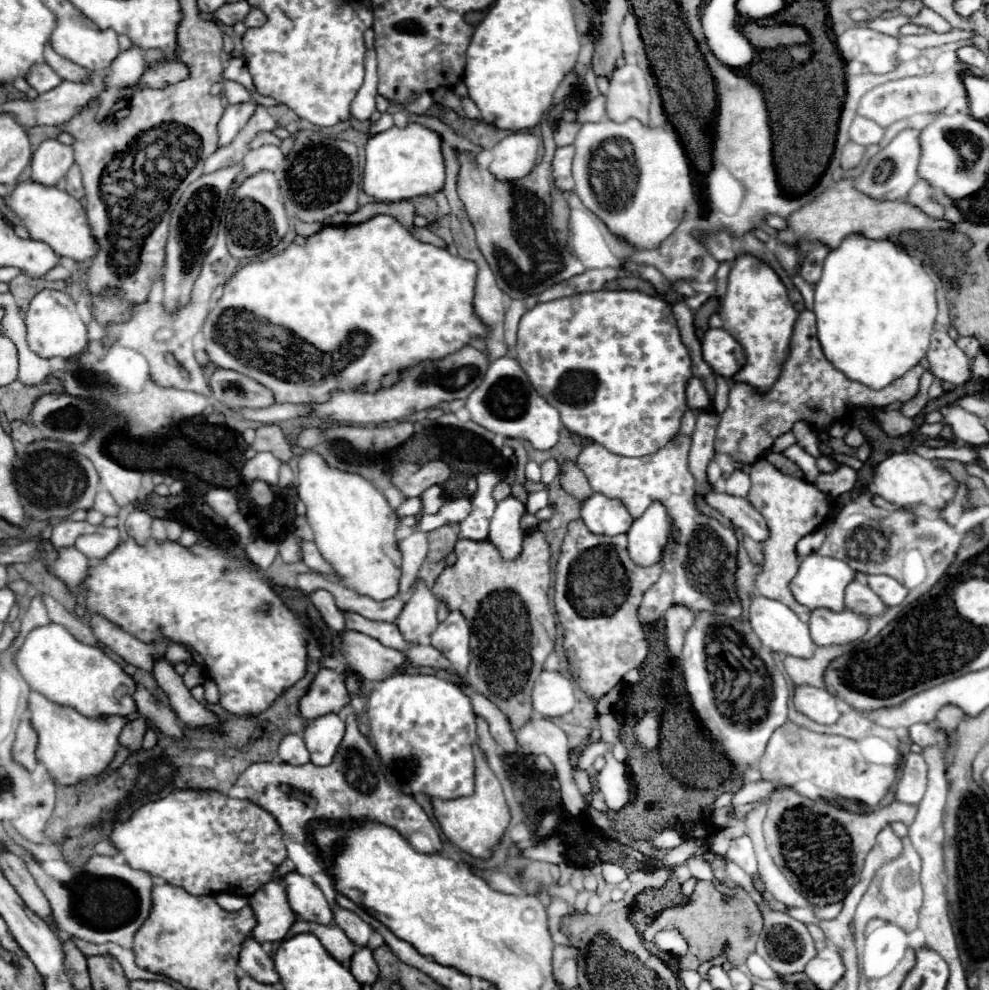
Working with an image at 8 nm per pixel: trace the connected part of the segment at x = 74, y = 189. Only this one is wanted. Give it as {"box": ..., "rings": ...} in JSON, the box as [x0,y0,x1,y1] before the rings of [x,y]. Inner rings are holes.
{"box":[65,164,85,198],"rings":[[[73,164],[67,172],[67,188],[65,188],[71,196],[75,198],[83,198],[85,196],[85,190],[83,190],[83,184],[81,184],[81,170],[77,164]]]}

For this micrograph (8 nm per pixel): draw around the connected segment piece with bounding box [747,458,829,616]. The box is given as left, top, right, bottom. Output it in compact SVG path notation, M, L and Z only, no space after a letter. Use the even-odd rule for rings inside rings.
M759 458L751 470L751 490L747 498L751 506L763 514L767 522L767 530L769 530L769 538L761 542L763 564L761 564L761 574L755 576L757 592L767 598L787 604L799 616L807 616L809 610L793 598L787 586L799 568L799 562L795 556L795 544L799 538L817 530L823 524L823 520L829 514L829 496L821 492L815 484L803 478L793 478L789 474L783 474L773 464L769 464L765 458Z

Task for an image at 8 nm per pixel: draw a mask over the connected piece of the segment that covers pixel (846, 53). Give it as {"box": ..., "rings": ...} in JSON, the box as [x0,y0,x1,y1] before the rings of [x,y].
{"box":[835,28,899,74],"rings":[[[847,28],[835,36],[835,44],[845,60],[861,60],[875,74],[891,70],[891,58],[899,46],[897,38],[869,28]]]}

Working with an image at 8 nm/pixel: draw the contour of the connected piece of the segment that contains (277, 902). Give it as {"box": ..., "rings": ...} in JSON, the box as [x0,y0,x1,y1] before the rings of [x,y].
{"box":[249,880,295,942],"rings":[[[277,880],[267,882],[267,886],[261,886],[249,896],[249,906],[257,918],[257,926],[251,932],[257,942],[283,940],[295,922],[295,912],[287,902],[285,886]]]}

